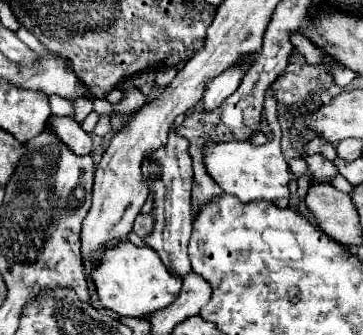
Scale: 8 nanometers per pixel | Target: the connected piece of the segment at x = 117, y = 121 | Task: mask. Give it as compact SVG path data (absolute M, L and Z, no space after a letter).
M111 113L109 119L111 119L111 131L117 133L129 125L129 121L133 119L133 113Z

